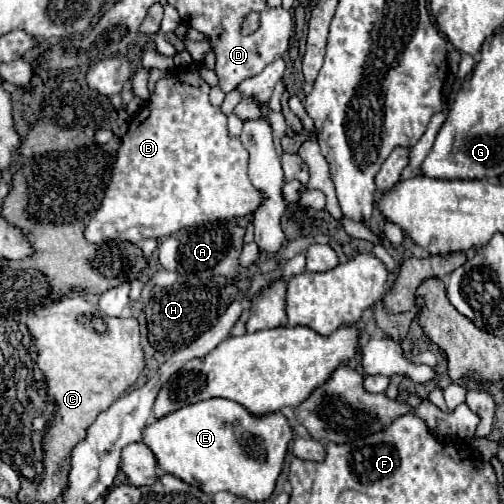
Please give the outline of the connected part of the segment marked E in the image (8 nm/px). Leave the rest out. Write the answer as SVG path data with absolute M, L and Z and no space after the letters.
M207 399L187 405L143 431L143 441L155 453L157 465L165 473L205 493L229 491L249 501L267 501L271 497L291 439L293 431L283 413L255 417L229 399Z

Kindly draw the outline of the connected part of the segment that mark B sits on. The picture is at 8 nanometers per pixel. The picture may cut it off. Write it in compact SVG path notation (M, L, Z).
M195 65L189 71L169 71L167 77L163 77L161 81L157 81L155 91L151 93L145 111L133 119L129 123L129 131L127 135L121 139L121 147L119 147L119 155L117 161L113 165L113 175L111 175L111 183L105 191L105 197L101 201L101 207L97 209L97 213L93 215L91 223L85 229L85 239L91 243L101 243L101 241L109 241L109 239L123 239L123 241L131 241L131 243L139 243L147 237L155 237L155 239L163 239L169 237L177 231L195 227L204 224L205 221L219 221L219 219L235 219L235 217L247 217L253 215L257 211L257 207L261 207L261 203L265 201L265 197L261 195L261 191L257 191L257 187L253 187L249 173L247 173L247 165L249 165L249 153L245 151L243 143L239 137L231 137L227 131L227 115L223 115L223 111L219 107L213 107L209 103L209 91L211 87L205 83L205 79L201 77L201 65Z

